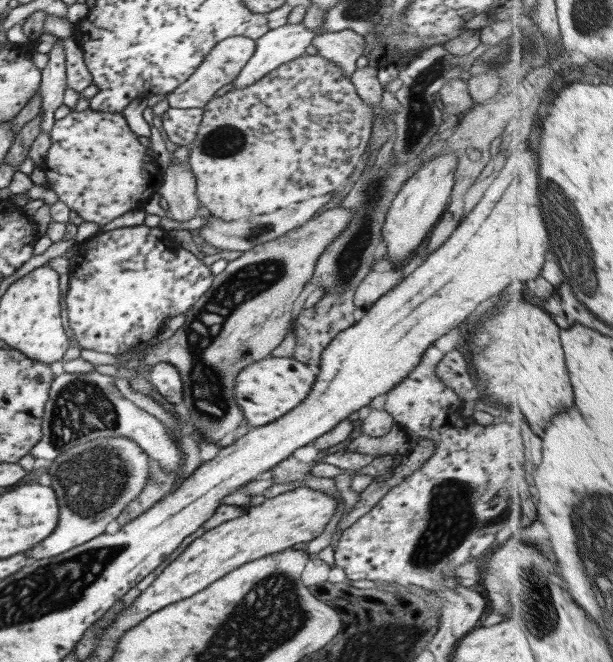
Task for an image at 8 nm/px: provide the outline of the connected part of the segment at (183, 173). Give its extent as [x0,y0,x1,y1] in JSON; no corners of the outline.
[159,158,201,222]

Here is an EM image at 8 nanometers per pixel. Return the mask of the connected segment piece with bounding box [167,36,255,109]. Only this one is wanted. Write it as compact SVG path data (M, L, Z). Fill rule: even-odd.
M232 36L226 40L220 41L202 61L202 64L196 69L186 82L177 86L168 94L169 106L172 108L204 108L210 101L214 93L220 90L222 86L230 84L240 74L244 65L252 58L255 51L255 40L245 36Z

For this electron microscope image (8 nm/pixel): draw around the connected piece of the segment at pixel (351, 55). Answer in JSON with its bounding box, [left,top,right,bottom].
[311,29,366,77]

